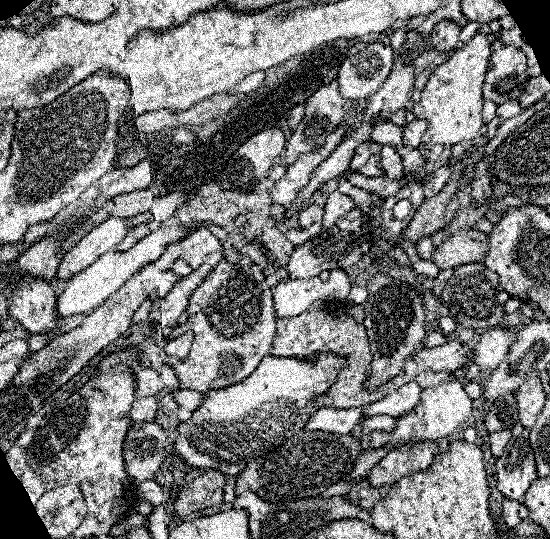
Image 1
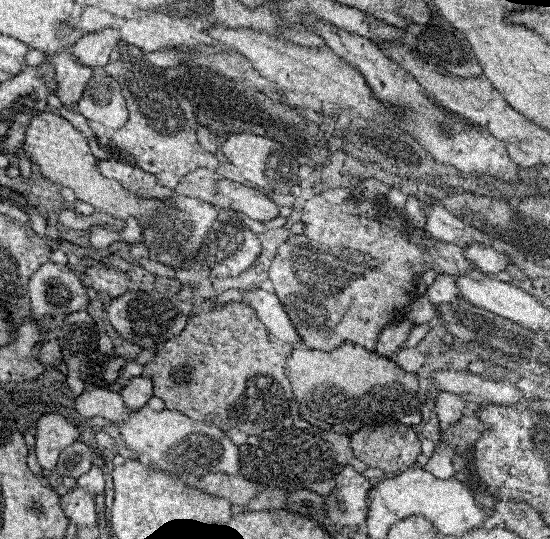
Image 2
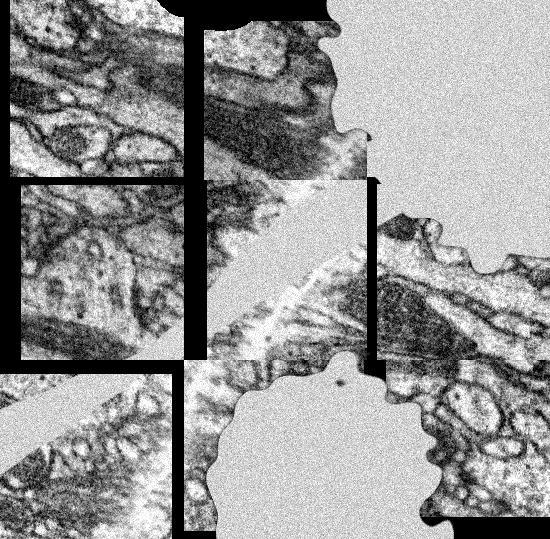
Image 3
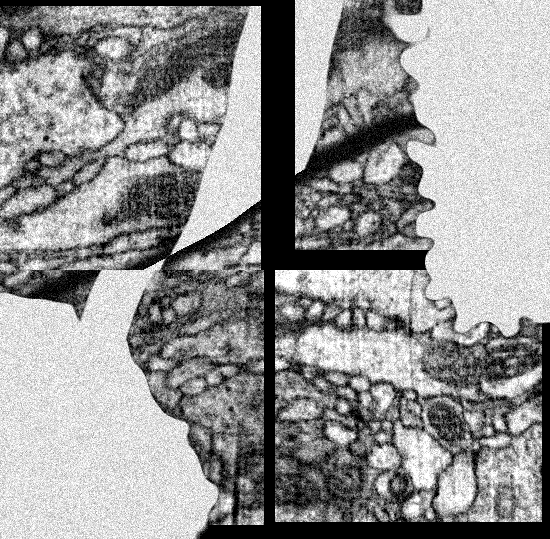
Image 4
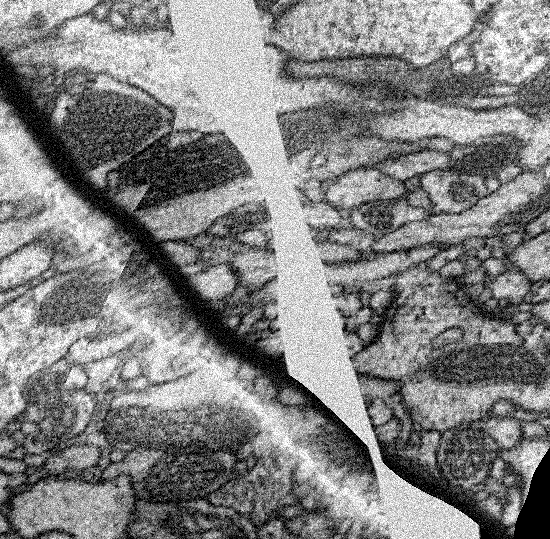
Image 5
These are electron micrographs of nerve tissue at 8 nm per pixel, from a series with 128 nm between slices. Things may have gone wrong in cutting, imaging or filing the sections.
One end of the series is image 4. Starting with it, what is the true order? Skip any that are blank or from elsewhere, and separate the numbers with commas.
4, 3, 5, 1, 2

